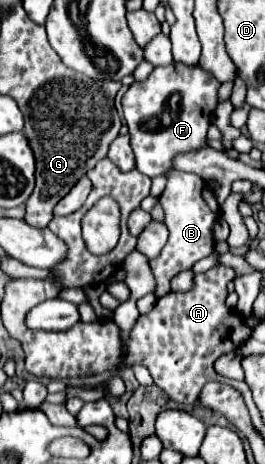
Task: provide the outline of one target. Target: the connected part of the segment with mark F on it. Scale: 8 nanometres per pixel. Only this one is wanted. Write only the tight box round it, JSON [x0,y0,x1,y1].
[122,63,220,177]

